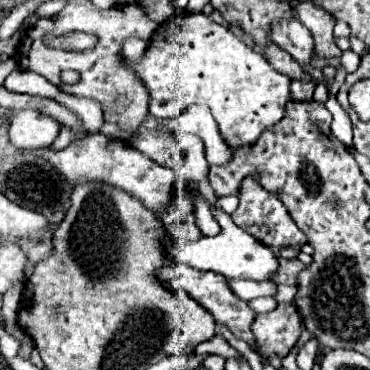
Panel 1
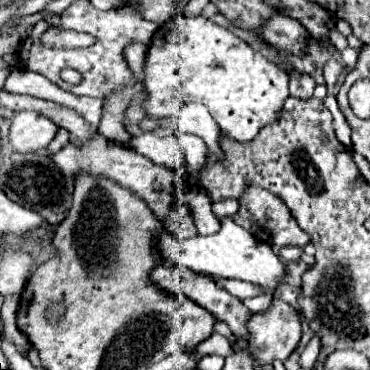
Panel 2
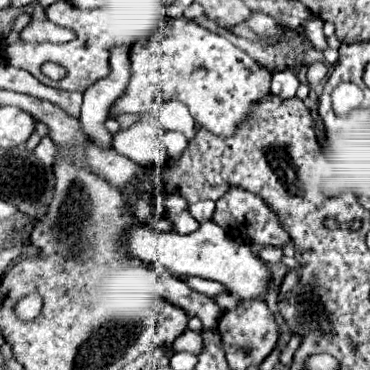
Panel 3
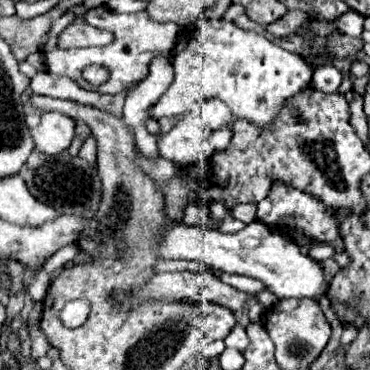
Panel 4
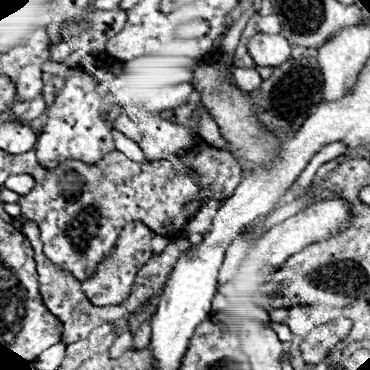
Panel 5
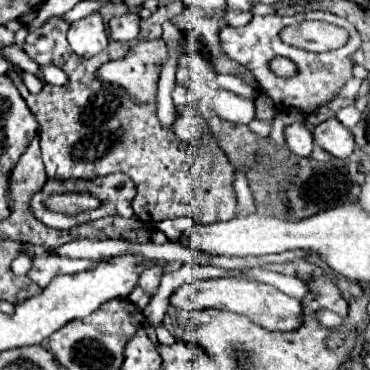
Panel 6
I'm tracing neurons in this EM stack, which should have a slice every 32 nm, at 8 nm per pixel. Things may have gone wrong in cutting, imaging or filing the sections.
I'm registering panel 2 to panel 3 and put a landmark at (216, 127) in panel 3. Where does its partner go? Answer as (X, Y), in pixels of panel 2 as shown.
(235, 128)

